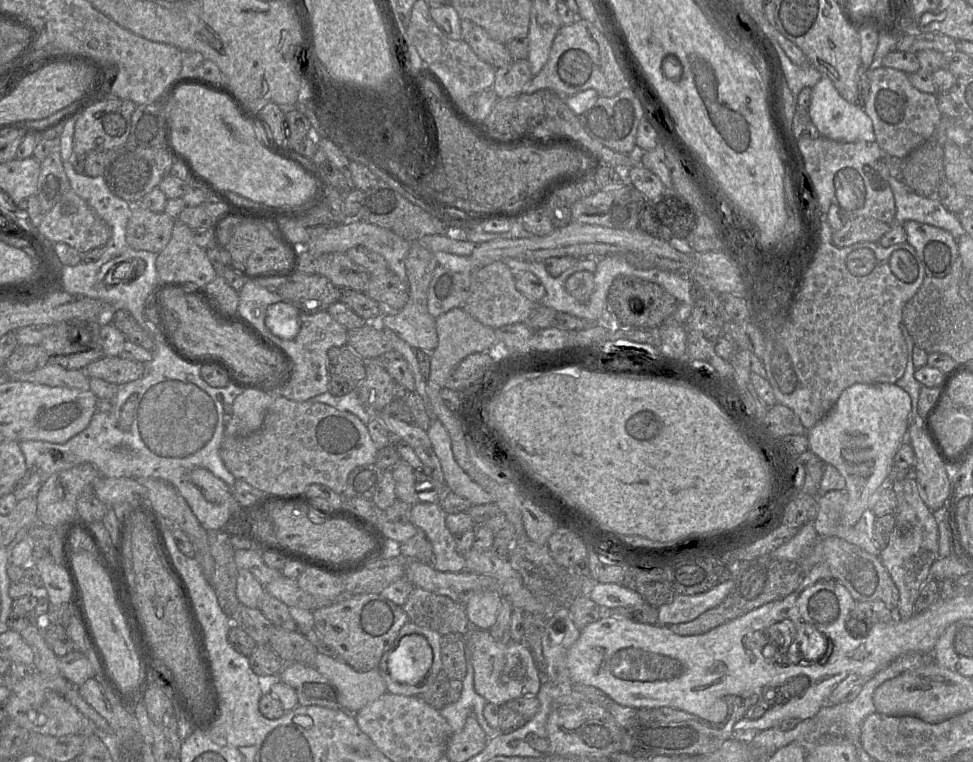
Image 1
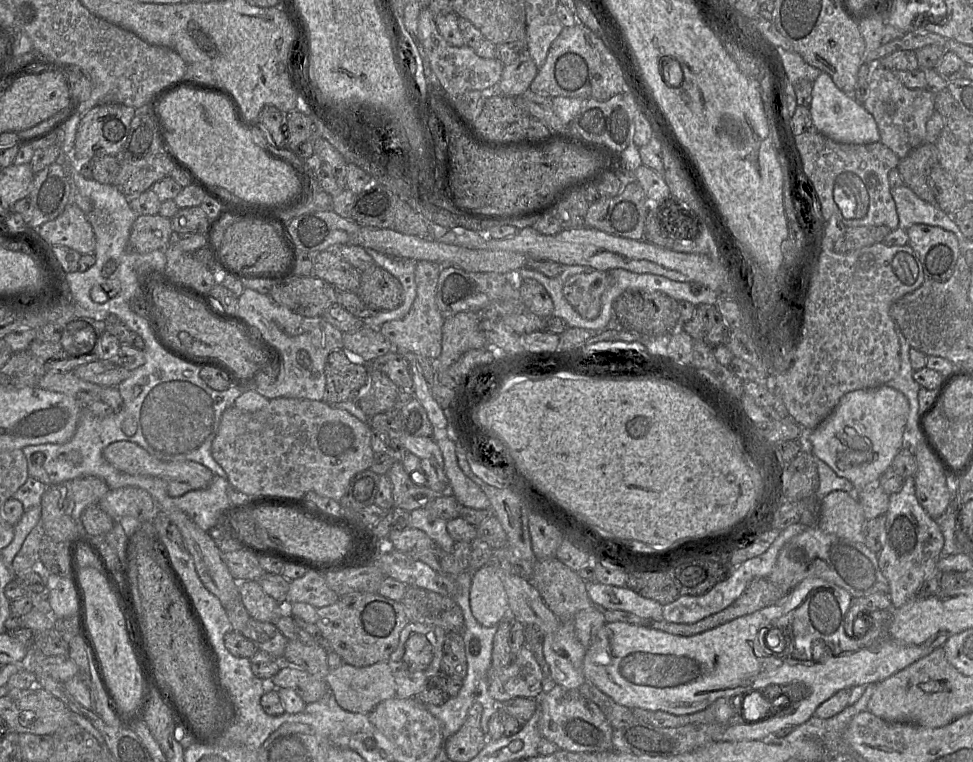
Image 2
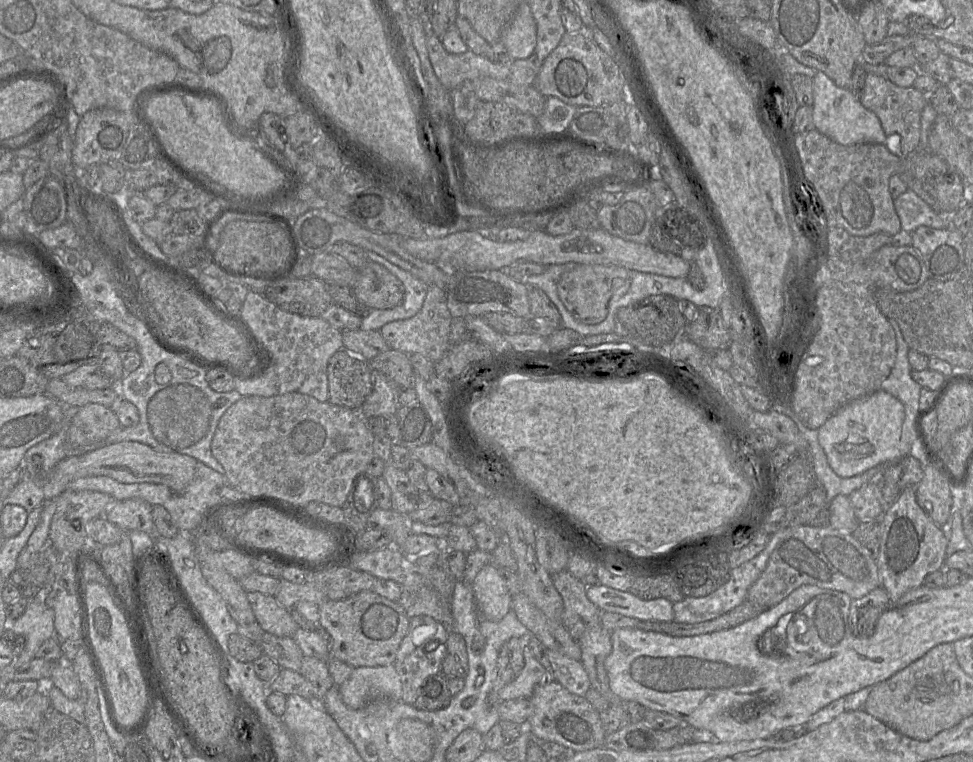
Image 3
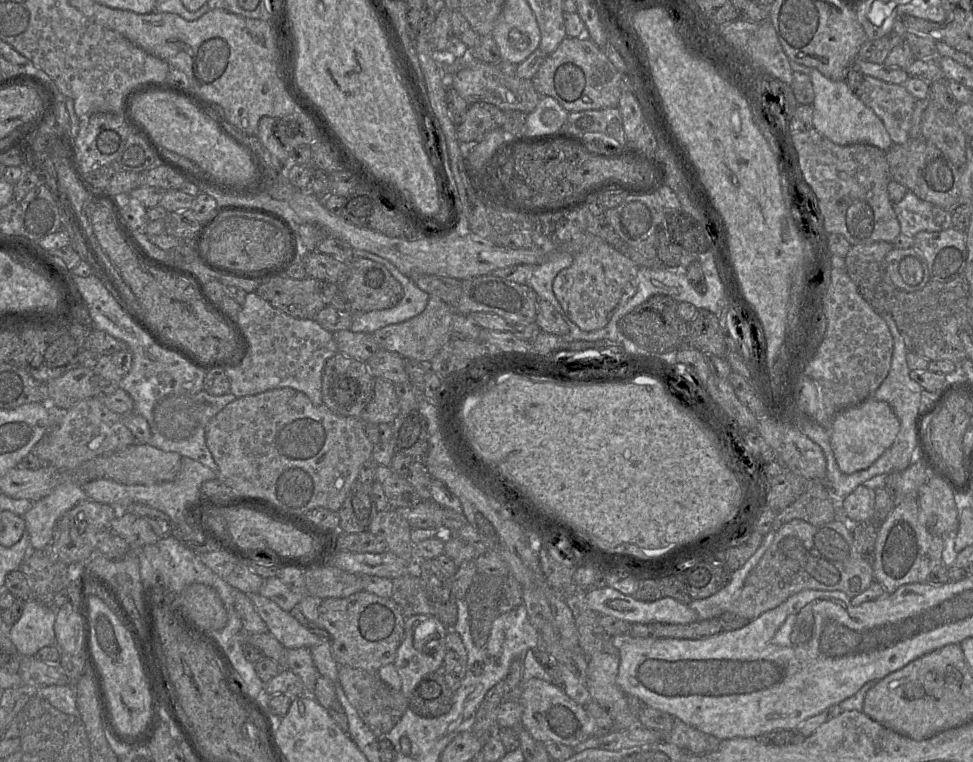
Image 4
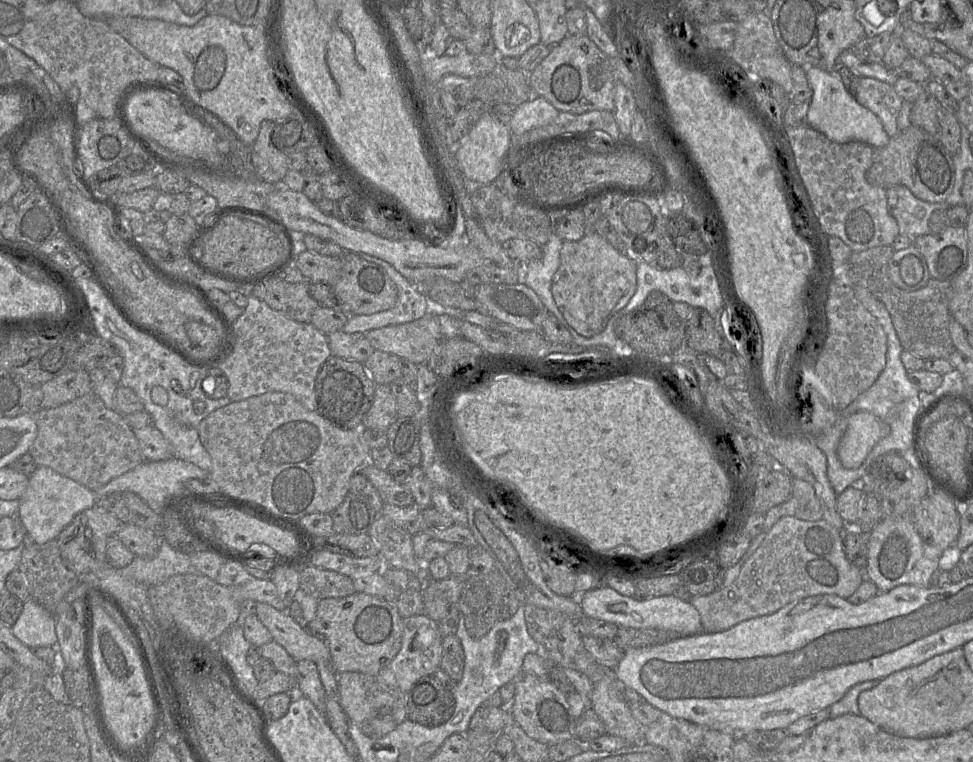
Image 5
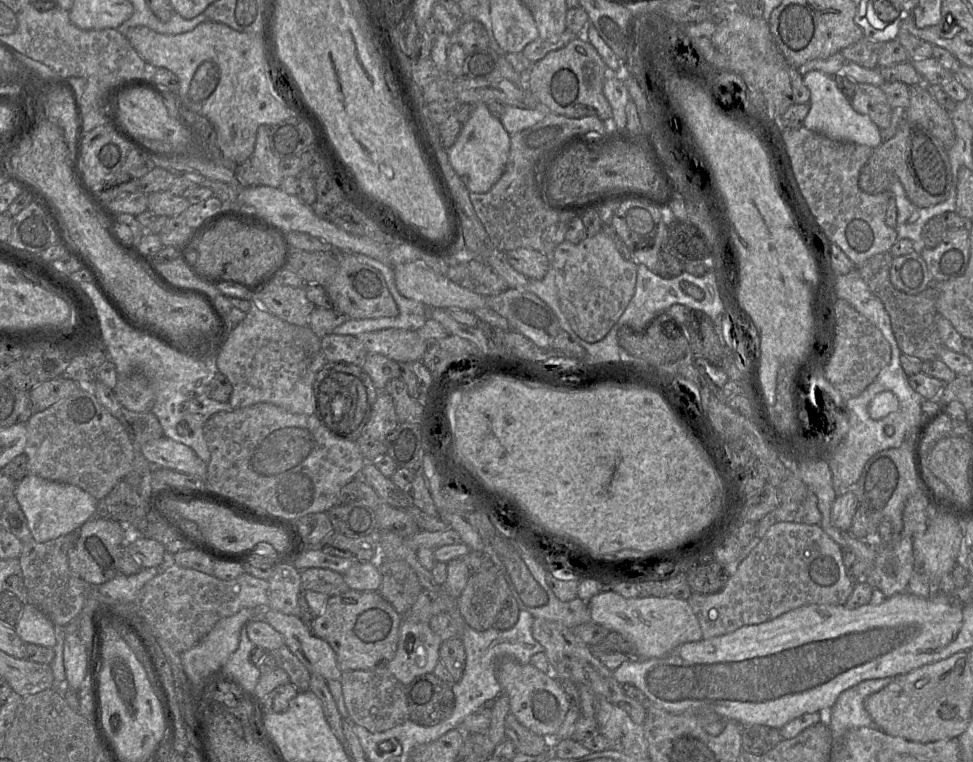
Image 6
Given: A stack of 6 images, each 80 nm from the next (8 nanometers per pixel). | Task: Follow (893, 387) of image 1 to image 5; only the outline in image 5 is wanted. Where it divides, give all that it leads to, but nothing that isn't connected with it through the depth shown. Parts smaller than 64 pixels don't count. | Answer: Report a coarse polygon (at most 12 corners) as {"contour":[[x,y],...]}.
{"contour":[[870,412],[849,416],[838,446],[860,467],[890,427]]}

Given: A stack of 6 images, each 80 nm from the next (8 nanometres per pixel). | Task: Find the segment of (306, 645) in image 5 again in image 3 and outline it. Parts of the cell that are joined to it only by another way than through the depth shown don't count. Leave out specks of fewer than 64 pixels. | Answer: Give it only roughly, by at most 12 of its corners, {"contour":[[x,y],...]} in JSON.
{"contour":[[248,592],[260,627],[292,637],[299,626],[274,596]]}

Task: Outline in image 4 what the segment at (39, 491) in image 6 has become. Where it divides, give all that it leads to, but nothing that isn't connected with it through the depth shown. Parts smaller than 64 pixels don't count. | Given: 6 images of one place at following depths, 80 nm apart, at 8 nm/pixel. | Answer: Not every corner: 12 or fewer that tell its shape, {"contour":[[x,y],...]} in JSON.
{"contour":[[63,480],[23,515],[34,549],[52,543],[56,522],[88,499]]}

